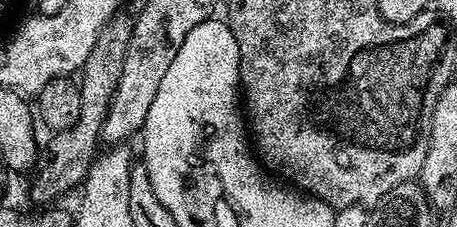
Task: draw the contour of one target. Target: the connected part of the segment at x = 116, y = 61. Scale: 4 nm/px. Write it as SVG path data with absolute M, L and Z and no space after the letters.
M115 16L98 32L98 40L94 40L94 48L90 48L90 56L86 56L82 69L78 74L80 92L80 111L78 120L70 128L55 131L51 135L48 147L43 147L42 157L35 171L36 179L32 182L32 198L36 202L52 204L55 198L63 196L67 190L81 185L88 170L98 157L96 145L101 145L103 122L107 120L107 112L114 100L118 82L122 79L123 61L126 60L127 46L130 44L133 19Z

